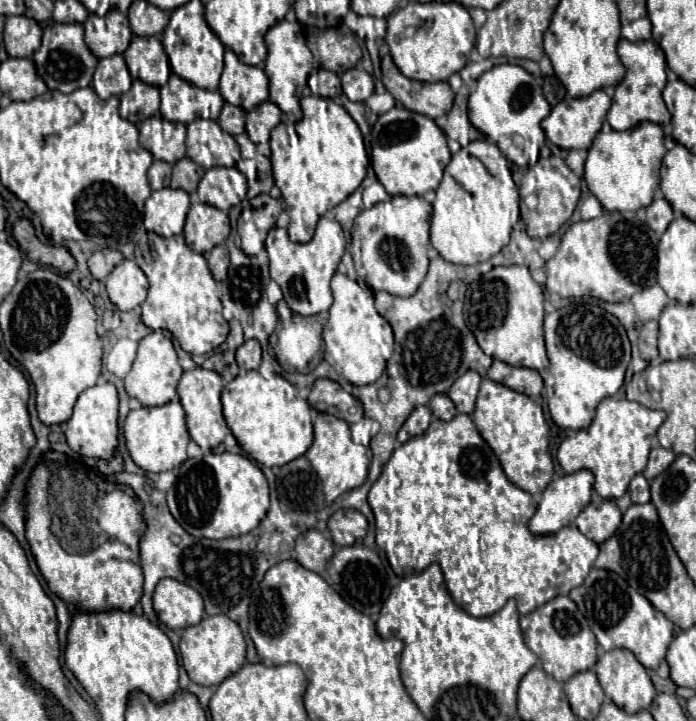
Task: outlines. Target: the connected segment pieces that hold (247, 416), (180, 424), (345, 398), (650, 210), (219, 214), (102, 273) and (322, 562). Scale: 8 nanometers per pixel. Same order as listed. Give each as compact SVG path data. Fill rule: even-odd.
M262 360L257 370L239 374L221 392L223 416L229 430L244 452L261 466L283 466L307 452L313 444L311 406L303 400L297 388L283 380L283 369Z
M179 398L163 404L163 406L155 406L155 408L139 408L139 410L131 410L125 424L123 424L123 434L125 434L125 444L127 450L133 458L133 462L143 468L145 472L165 472L165 470L173 470L177 466L181 466L187 460L187 444L189 444L189 434L187 434L187 426L185 426L185 414L183 414L183 406L179 402Z
M327 378L315 380L309 394L309 404L317 412L333 414L349 424L355 424L363 418L363 404L357 400L357 406L355 406L355 398L343 392L343 388L337 382L327 380Z
M657 196L657 198L651 202L651 206L647 206L647 224L649 224L655 232L663 234L663 232L667 230L667 226L671 224L671 220L673 220L671 204L669 204L663 196Z
M199 202L191 206L183 234L191 250L207 254L213 246L221 244L229 236L229 230L229 216L223 210Z
M113 248L97 250L89 258L89 270L97 280L103 282L119 262L123 262L123 254L119 250L113 250Z
M317 530L303 532L295 542L295 560L311 572L323 574L331 556L333 542Z

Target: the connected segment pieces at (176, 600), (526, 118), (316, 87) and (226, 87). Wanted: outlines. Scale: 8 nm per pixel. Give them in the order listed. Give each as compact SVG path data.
M173 578L159 580L153 594L153 608L159 620L171 630L183 630L187 626L199 624L205 614L201 594Z
M499 64L487 70L479 80L475 92L469 96L469 120L471 124L495 142L501 152L522 169L534 166L540 158L540 150L546 143L541 120L549 114L551 106L545 100L537 80L513 64Z
M325 69L314 71L309 79L308 86L311 93L324 98L335 98L341 94L341 80L335 72Z
M225 50L225 68L219 84L219 92L225 102L251 110L269 100L267 82L269 80L259 66L243 64L233 50Z

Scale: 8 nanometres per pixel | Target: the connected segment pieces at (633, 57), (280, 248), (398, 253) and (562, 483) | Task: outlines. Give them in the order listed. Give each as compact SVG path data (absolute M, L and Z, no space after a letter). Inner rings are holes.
M621 38L619 46L617 46L617 54L625 66L625 76L623 80L615 86L615 96L613 96L613 106L607 112L607 122L611 124L613 130L629 130L633 126L637 126L639 122L655 122L655 124L669 124L671 122L671 114L667 112L663 98L661 98L661 90L665 88L665 54L659 48L659 44L655 44L653 40L639 40L639 42L631 42Z
M319 218L315 234L309 242L299 244L291 242L285 228L271 228L265 240L265 250L269 254L269 272L271 278L281 286L283 298L289 304L289 308L301 316L319 314L323 310L329 310L333 296L331 296L331 276L335 274L337 264L341 262L341 256L345 254L345 234L339 222L329 218Z
M393 196L387 202L379 202L369 210L363 210L355 218L351 254L357 274L373 290L385 290L393 296L411 296L427 274L427 248L429 248L429 222L431 204L423 196ZM361 250L361 268L359 268Z
M579 470L549 482L535 514L529 520L529 530L533 534L551 534L571 524L589 504L593 482L595 478L589 470Z

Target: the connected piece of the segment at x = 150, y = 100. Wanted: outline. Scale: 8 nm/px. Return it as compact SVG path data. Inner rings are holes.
M141 80L132 82L131 88L120 97L120 115L133 124L159 114L159 88L145 84Z

